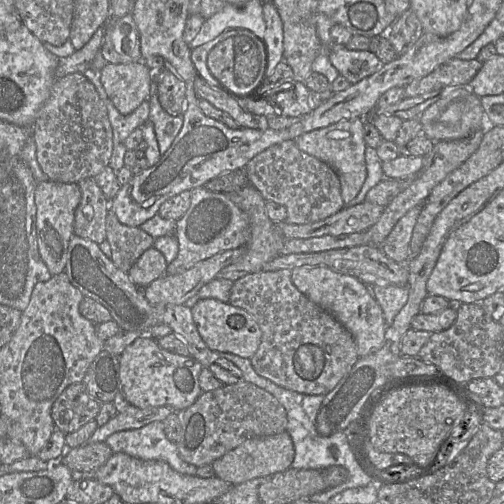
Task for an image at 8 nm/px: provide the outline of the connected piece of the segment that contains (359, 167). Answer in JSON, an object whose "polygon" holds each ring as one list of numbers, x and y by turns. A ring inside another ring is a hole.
{"polygon":[[363,118,342,121,326,128,305,133,295,140,301,151,323,161,336,171,340,179,341,197,345,206,355,199,367,177,365,123,366,119]]}

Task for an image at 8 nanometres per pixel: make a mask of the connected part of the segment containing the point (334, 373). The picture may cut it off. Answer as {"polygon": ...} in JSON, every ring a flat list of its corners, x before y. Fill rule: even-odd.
{"polygon":[[281,269,277,271,260,271,245,275,233,282,228,303,250,313,262,331,260,345,256,353,250,358,253,368,258,375,271,380,283,388,298,393,307,395,326,395,350,372,356,361,359,359,357,346,352,334,340,322,338,322,330,313,310,301,293,285,291,274,292,272,289,269]]}

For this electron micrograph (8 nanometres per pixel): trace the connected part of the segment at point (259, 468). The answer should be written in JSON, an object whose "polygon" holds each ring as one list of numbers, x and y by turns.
{"polygon":[[284,431,271,436,248,439,224,454,221,458,215,460,211,465,216,477,232,485,238,485,255,478,289,469,294,456,295,448,292,438,287,431]]}

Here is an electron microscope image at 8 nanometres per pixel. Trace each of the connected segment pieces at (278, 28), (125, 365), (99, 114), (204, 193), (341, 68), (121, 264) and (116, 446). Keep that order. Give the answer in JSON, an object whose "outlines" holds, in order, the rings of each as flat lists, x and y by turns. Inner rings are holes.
{"outlines":[[[263,2,263,17,266,24,264,43,268,50,268,66,266,76,270,77,276,66,284,61,283,56,283,23,272,2]],[[148,334,137,338,119,355,121,391,127,401,139,408,168,406,181,412,191,406,203,392,199,386,199,374,203,366,193,357,181,356,160,347]],[[82,73,56,79,49,98,36,114,31,136,36,144,36,157,41,170,49,180,61,183,78,183,84,178,94,178,109,165,113,152,113,131,106,106,94,85]],[[204,187,190,191,191,204,187,212,176,221,175,236,178,241,178,254,167,265,165,274,180,274,196,263,225,250,243,247,250,237,250,223,246,213,237,207,227,194,212,192]],[[331,44,327,55,339,75,346,78,351,85,378,71,383,63,369,50,354,51,346,46]],[[111,210,106,216,106,240,114,265,127,273,144,251,153,247,154,238,139,227,122,224]],[[163,421,113,433,105,443,114,453,121,452,142,460,163,461,181,474,197,474,198,467,185,462,179,455,177,444,167,438]]]}

